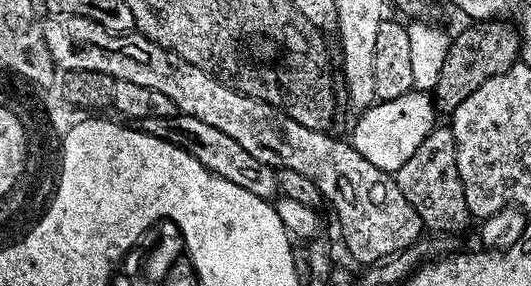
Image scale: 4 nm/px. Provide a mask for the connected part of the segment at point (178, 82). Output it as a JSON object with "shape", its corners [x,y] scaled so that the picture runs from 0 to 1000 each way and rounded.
{"shape":[[[102,56],[92,77],[83,77],[85,147],[89,178],[96,178],[96,206],[109,245],[128,248],[154,241],[156,248],[194,248],[209,262],[215,283],[264,290],[269,304],[284,304],[290,318],[307,318],[322,360],[330,360],[335,395],[350,395],[367,416],[382,416],[395,444],[420,458],[450,514],[461,517],[471,542],[480,542],[488,570],[503,570],[518,594],[546,591],[563,598],[608,682],[627,675],[627,745],[635,755],[635,787],[642,797],[642,829],[650,839],[650,871],[674,913],[674,930],[685,934],[729,906],[729,892],[744,892],[744,878],[759,878],[759,864],[774,864],[797,825],[797,790],[789,766],[789,738],[766,710],[766,682],[751,668],[742,608],[725,605],[706,570],[691,570],[676,528],[655,490],[633,493],[618,479],[618,462],[586,444],[571,444],[571,430],[556,430],[533,388],[525,388],[510,360],[495,360],[478,339],[458,332],[435,304],[427,304],[412,276],[405,276],[390,248],[367,234],[367,220],[352,220],[337,192],[299,164],[284,136],[277,136],[256,108],[239,115],[211,115],[162,59]]]}

